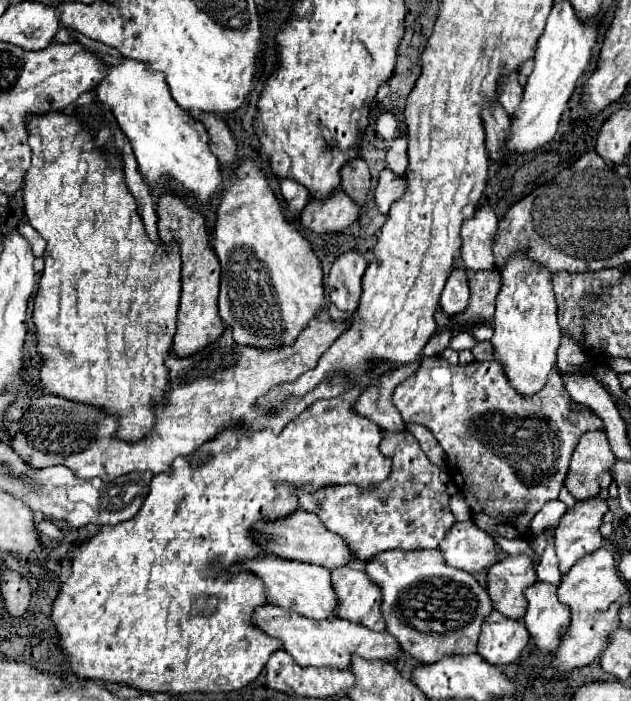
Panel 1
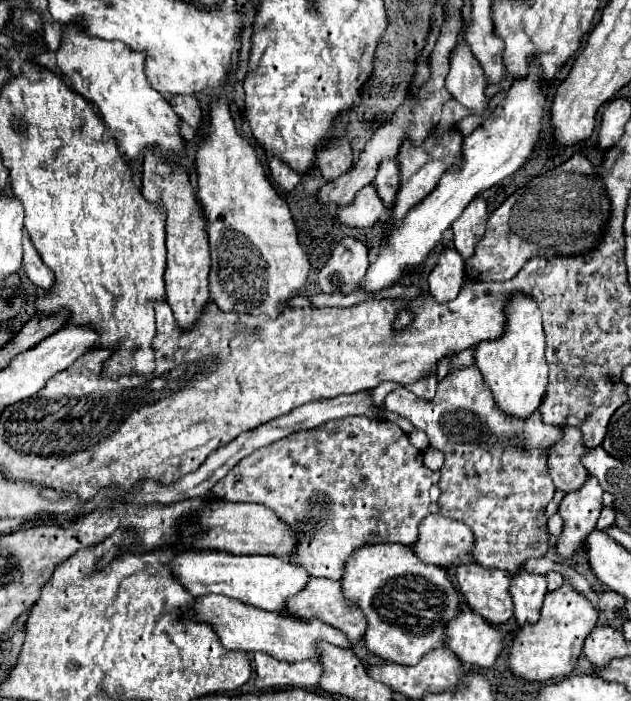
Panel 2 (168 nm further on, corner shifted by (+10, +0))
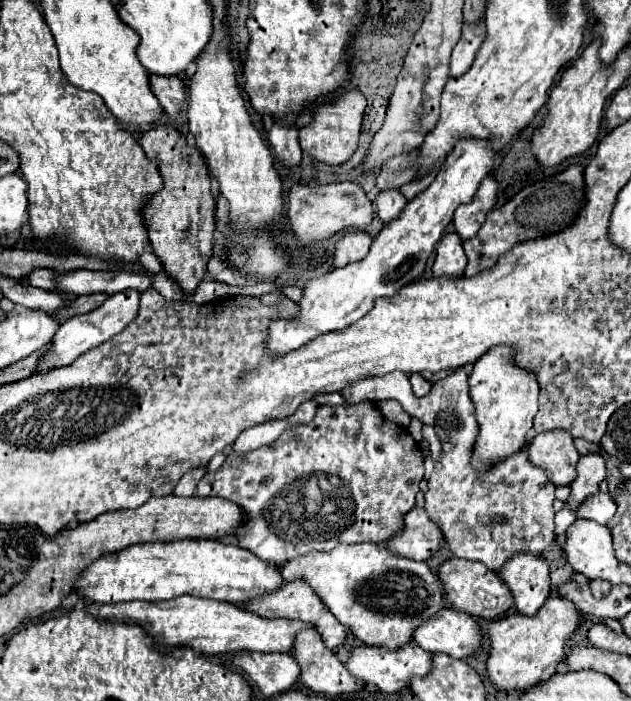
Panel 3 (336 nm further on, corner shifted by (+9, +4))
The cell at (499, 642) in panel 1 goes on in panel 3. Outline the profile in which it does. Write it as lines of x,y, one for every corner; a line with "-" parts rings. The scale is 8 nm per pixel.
446,607
418,627
414,643
428,653
446,653
456,659
466,659
482,649
482,631
472,615

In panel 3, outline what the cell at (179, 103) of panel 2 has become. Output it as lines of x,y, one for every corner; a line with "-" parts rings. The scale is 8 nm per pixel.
150,75
150,85
154,95
160,99
164,111
170,117
176,117
180,113
180,109
184,107
186,101
186,85
178,79
178,77
170,77
170,79
158,79
158,75

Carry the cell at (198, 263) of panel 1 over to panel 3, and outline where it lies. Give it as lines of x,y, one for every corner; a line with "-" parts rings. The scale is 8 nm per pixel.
154,127
144,131
140,145
150,161
158,163
164,189
150,199
144,211
150,231
150,245
158,255
164,271
174,279
182,293
190,295
206,275
206,265
212,257
214,211
216,201
210,193
210,177
198,149
190,147
172,127

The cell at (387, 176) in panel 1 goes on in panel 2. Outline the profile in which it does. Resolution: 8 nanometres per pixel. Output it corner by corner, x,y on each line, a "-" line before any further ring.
367,185
361,191
357,191
355,199
349,205
341,205
335,209
335,219
347,227
367,229
379,221
383,211
385,205
379,199
375,187

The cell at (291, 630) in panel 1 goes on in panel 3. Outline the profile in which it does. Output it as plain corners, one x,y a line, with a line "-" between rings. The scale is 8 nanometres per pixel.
180,595
168,601
128,601
128,603
108,603
90,605
88,611
102,621
128,621
144,625
144,629
158,641
166,645
188,645
198,653
238,653
238,651
262,651
262,653
290,653
296,635
314,625
292,619
266,619
238,605
230,605
216,599

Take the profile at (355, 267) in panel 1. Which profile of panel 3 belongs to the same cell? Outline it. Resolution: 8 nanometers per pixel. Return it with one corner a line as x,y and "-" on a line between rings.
346,233
334,249
334,267
346,267
368,255
372,237
368,233

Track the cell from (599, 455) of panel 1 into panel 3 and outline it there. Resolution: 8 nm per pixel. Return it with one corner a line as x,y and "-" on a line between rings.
554,429
538,433
530,443
530,461
542,467
554,485
570,485
576,479
576,463
580,453
568,431

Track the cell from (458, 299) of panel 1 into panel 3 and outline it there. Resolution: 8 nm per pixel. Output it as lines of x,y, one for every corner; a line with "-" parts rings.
446,233
436,245
436,261
432,265
434,277
458,279
464,275
468,259
462,249
462,239
456,233

